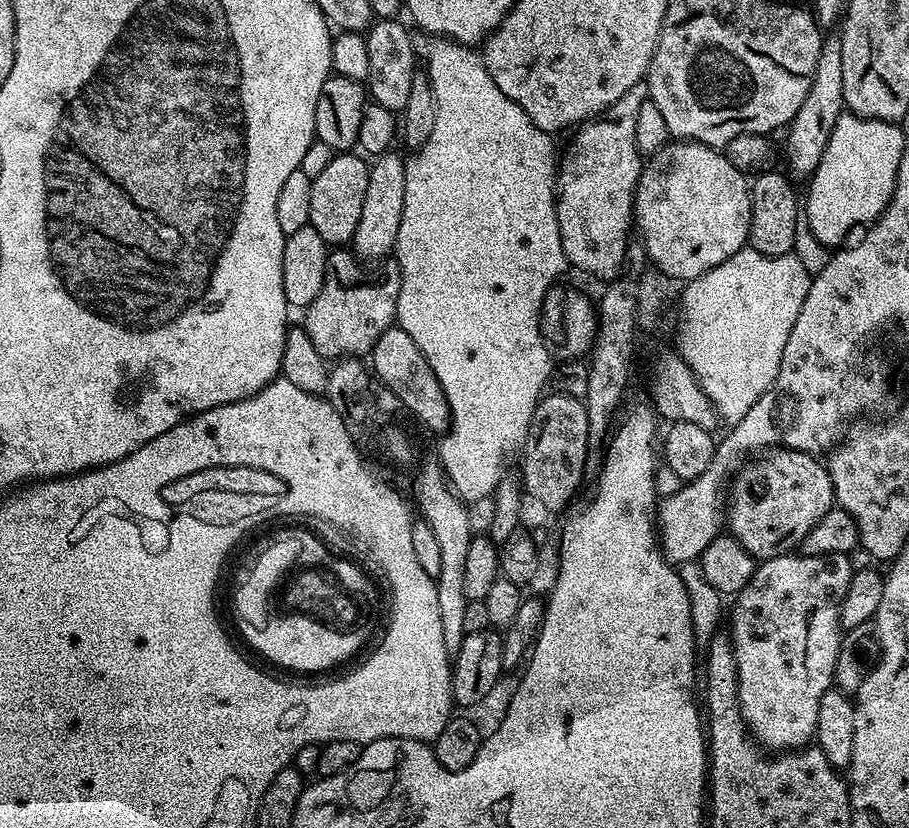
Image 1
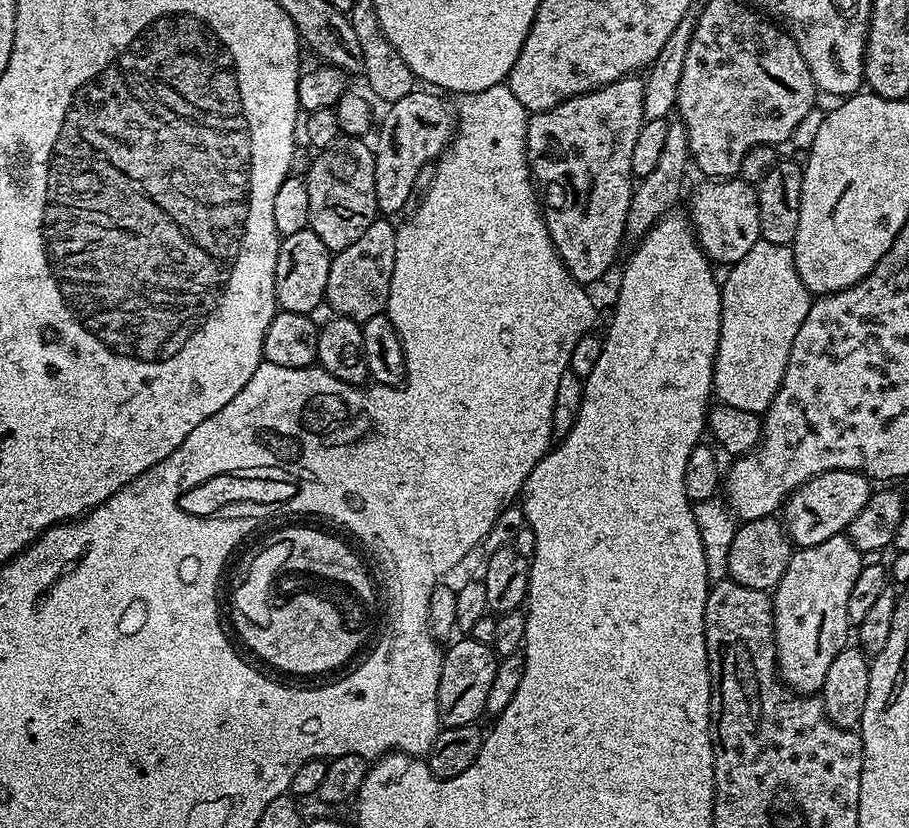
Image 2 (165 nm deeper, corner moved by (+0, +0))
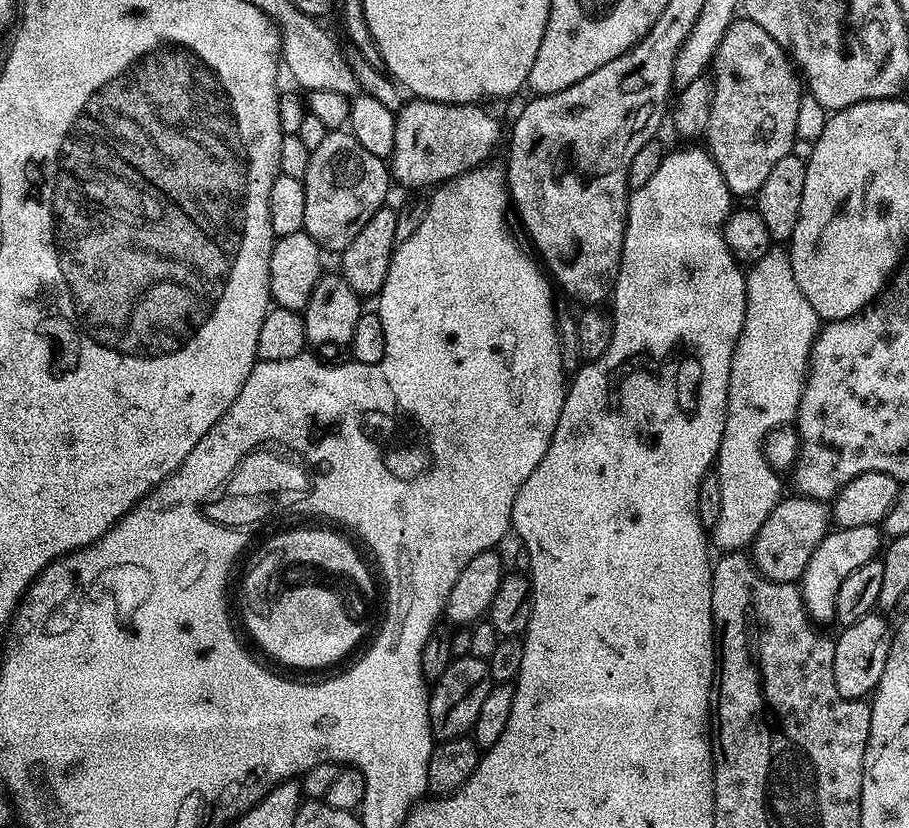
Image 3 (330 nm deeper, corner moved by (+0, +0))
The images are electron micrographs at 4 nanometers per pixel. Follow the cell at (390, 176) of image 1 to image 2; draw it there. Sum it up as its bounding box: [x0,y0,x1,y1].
[374,90,454,214]

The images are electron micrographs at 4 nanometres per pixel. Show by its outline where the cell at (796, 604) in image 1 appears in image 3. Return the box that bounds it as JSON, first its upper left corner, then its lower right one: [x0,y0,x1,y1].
[798,525,882,619]

